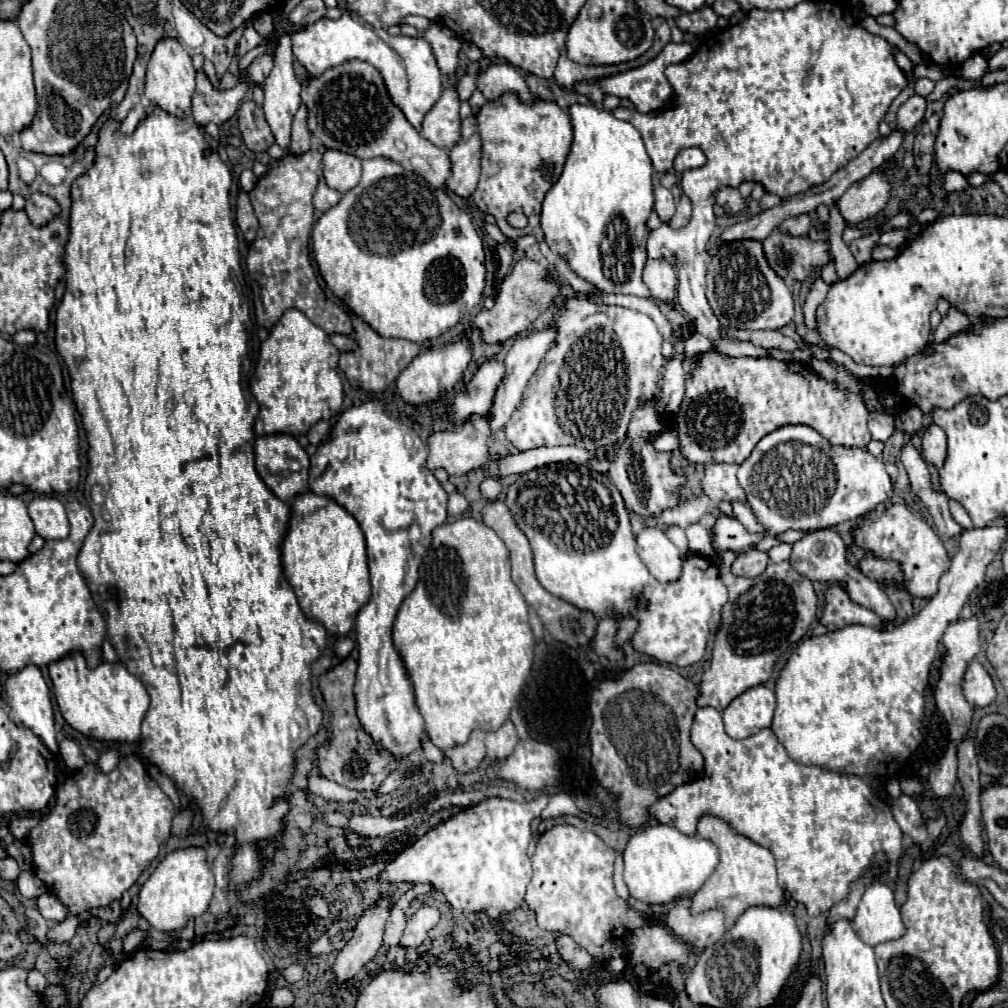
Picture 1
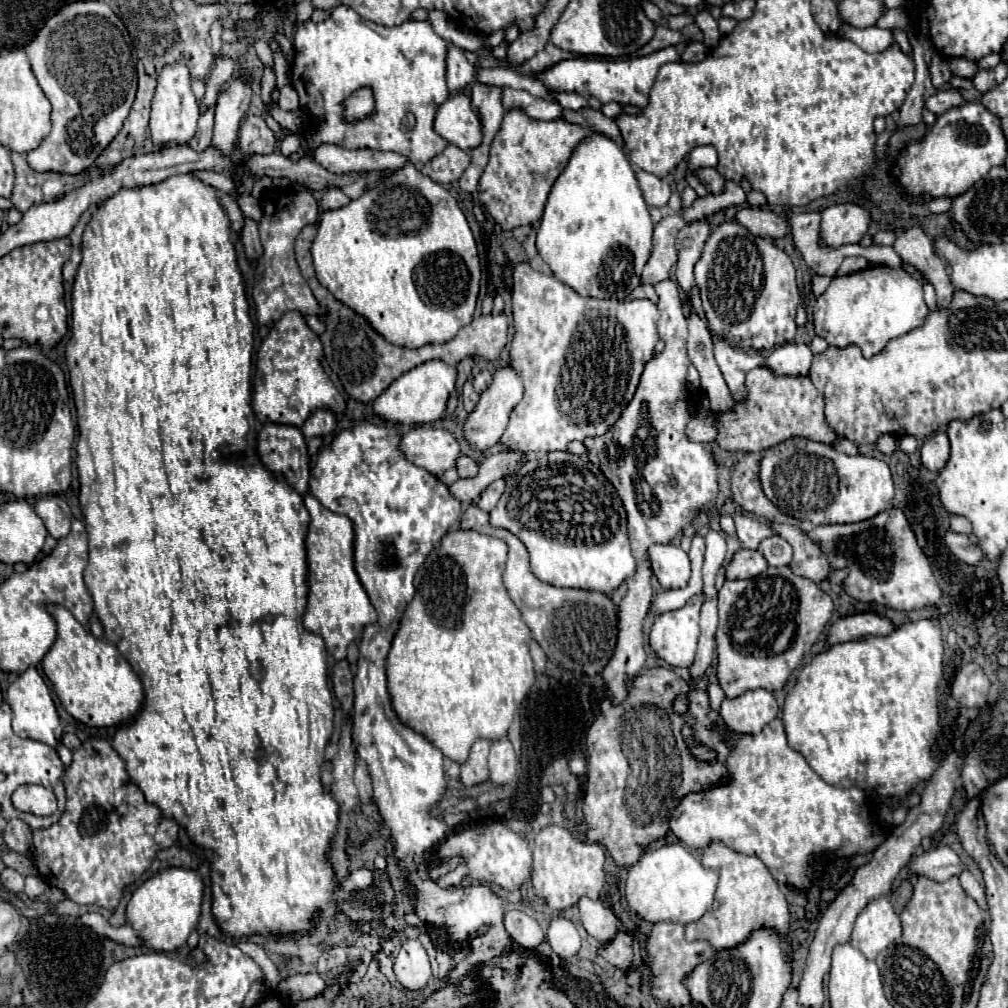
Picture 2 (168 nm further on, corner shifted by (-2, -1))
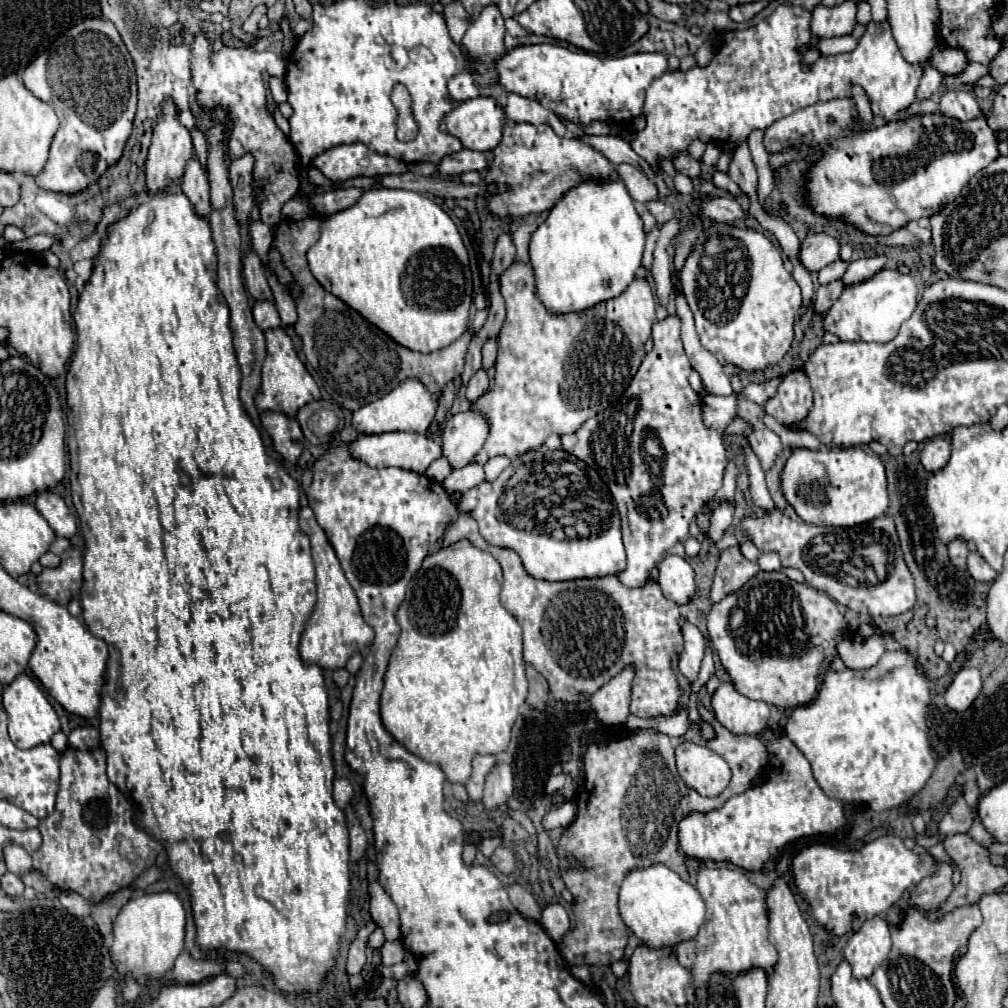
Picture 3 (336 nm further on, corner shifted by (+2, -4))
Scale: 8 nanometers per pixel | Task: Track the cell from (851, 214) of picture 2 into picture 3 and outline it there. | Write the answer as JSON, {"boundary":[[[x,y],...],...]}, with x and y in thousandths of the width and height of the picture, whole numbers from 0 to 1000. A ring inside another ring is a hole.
{"boundary":[[[805,231],[795,241],[793,257],[801,269],[814,269],[818,263],[832,257],[832,239],[820,231]]]}

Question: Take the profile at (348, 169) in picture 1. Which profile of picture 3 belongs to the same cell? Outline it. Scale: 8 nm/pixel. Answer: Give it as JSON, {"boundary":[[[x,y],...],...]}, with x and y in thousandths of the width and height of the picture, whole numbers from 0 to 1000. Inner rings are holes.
{"boundary":[[[360,142],[334,144],[313,156],[311,164],[328,180],[342,180],[354,174],[374,176],[404,170],[404,164],[400,160],[376,154],[364,148]]]}

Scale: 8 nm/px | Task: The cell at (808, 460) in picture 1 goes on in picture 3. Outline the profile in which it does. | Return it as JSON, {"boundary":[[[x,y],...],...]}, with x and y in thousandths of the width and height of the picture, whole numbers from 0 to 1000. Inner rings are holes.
{"boundary":[[[799,443],[787,445],[775,467],[775,489],[789,509],[807,521],[846,523],[880,509],[880,473],[874,455],[854,443],[834,445],[819,443],[805,447]]]}

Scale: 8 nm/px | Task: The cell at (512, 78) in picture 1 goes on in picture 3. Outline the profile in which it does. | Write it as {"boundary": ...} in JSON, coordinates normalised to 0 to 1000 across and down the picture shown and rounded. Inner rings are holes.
{"boundary":[[[505,92],[499,110],[501,110],[501,116],[505,122],[519,122],[519,120],[527,122],[527,124],[543,122],[555,136],[559,136],[563,132],[559,120],[531,98],[523,98],[513,92]]]}

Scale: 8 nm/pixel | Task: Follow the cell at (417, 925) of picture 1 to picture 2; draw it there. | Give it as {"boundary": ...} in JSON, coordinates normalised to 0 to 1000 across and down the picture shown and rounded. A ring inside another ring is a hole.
{"boundary":[[[402,935],[392,948],[392,968],[406,984],[420,982],[428,972],[428,958],[422,940],[416,935]]]}

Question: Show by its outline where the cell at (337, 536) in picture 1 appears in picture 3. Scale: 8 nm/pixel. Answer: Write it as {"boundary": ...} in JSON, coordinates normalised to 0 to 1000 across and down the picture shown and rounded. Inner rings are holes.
{"boundary":[[[301,503],[297,507],[297,523],[309,535],[309,551],[313,559],[313,580],[314,580],[314,598],[299,628],[297,648],[303,658],[313,658],[322,664],[336,664],[336,662],[342,662],[342,656],[350,648],[366,642],[372,628],[370,628],[370,622],[362,618],[358,604],[356,604],[354,590],[350,582],[346,580],[338,564],[338,559],[332,551],[332,545],[326,541],[326,533],[322,525],[314,519],[309,503]]]}

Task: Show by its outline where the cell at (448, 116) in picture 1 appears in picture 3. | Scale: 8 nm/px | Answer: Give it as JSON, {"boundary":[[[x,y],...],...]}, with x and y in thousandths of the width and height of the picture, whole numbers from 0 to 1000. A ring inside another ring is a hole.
{"boundary":[[[473,96],[459,102],[453,102],[438,120],[438,130],[453,136],[459,146],[469,150],[487,150],[497,138],[497,126],[501,122],[499,104],[489,96]]]}

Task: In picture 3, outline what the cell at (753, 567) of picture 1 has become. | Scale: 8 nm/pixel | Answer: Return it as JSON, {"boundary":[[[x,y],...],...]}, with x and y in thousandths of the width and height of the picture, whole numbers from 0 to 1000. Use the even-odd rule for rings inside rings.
{"boundary":[[[733,543],[719,545],[715,549],[715,555],[713,555],[713,561],[709,566],[709,574],[707,574],[707,582],[705,582],[705,596],[711,598],[711,596],[715,596],[715,592],[735,584],[735,580],[739,580],[739,576],[749,572],[753,566],[755,566],[753,561],[739,555],[735,551]]]}

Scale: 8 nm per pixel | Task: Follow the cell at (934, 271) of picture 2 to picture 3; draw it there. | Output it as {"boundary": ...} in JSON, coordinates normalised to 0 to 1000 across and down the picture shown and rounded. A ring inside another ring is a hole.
{"boundary":[[[868,253],[868,255],[858,255],[858,257],[850,257],[844,259],[838,273],[836,273],[836,281],[838,283],[846,283],[846,281],[854,281],[862,275],[866,275],[868,271],[872,271],[880,261],[880,253]]]}

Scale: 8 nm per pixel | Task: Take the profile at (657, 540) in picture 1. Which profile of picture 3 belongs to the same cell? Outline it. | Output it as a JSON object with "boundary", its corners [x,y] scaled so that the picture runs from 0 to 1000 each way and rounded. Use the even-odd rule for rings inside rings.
{"boundary":[[[660,551],[654,559],[652,578],[658,590],[672,600],[678,600],[689,588],[689,568],[686,561],[674,551]]]}

